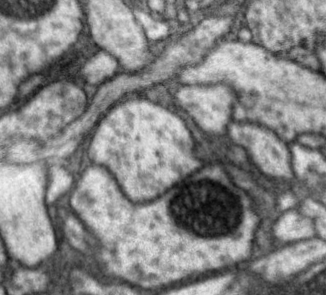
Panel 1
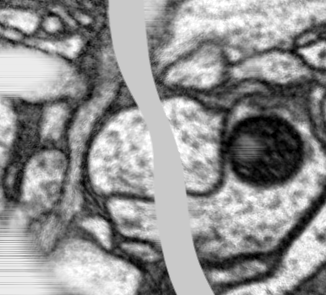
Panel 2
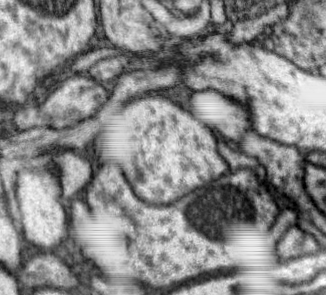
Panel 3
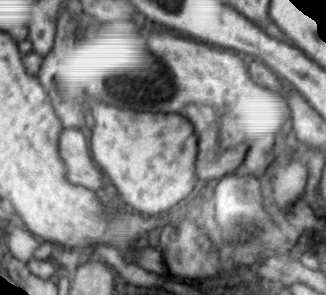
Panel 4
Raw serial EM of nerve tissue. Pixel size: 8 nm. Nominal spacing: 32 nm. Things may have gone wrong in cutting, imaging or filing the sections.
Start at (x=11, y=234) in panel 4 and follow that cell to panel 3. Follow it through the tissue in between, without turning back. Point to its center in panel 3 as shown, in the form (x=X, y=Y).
(x=219, y=15)

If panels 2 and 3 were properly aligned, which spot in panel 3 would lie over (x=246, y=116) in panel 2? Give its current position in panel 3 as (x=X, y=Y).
(x=236, y=184)

